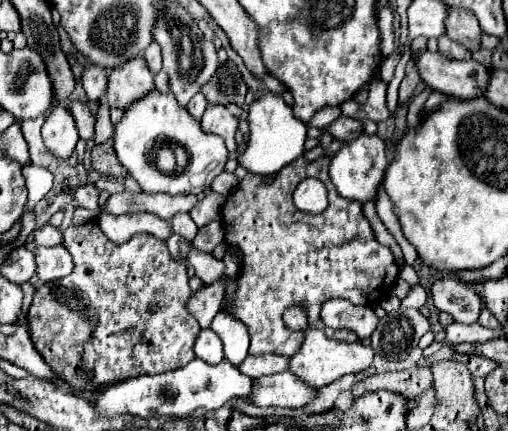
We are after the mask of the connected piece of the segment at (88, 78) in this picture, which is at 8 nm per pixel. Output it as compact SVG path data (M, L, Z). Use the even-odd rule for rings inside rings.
M87 64L83 70L83 88L89 100L101 100L107 92L107 70L97 64Z

